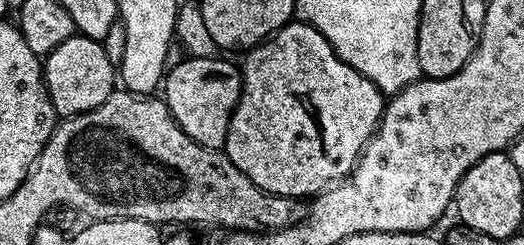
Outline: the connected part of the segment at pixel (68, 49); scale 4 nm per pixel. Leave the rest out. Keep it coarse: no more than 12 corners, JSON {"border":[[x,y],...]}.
{"border":[[80,33],[44,56],[61,117],[103,105],[115,89],[104,42]]}

